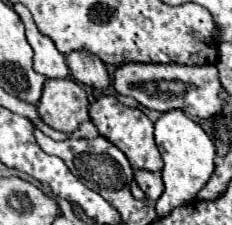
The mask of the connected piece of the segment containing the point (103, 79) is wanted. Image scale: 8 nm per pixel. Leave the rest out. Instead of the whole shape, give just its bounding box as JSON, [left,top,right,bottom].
[66,51,110,89]

